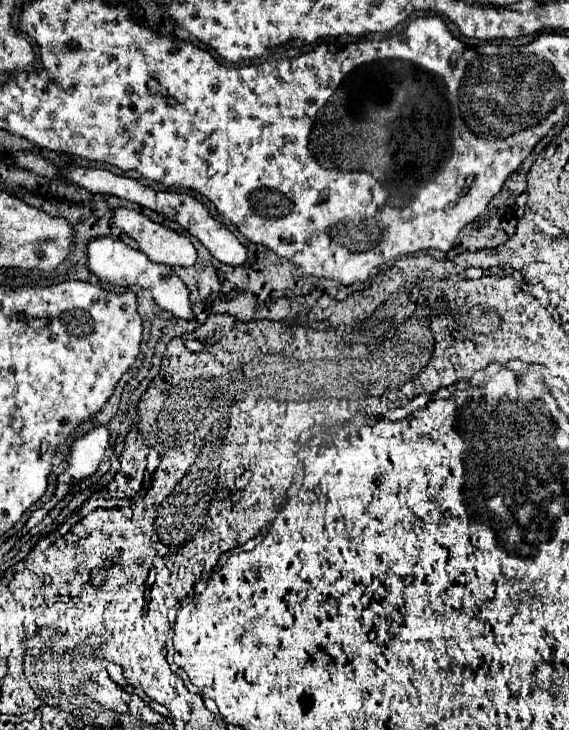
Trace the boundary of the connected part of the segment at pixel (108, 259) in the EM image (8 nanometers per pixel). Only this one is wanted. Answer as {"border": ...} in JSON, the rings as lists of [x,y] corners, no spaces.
{"border":[[[112,238],[92,240],[88,244],[88,268],[104,282],[110,282],[116,286],[134,286],[136,284],[136,286],[142,286],[144,290],[150,290],[150,294],[158,302],[158,306],[172,312],[176,318],[182,318],[182,320],[194,318],[192,304],[190,304],[190,292],[188,292],[186,284],[178,278],[178,274],[170,266],[150,262],[146,254],[126,246],[120,240],[112,240]]]}

